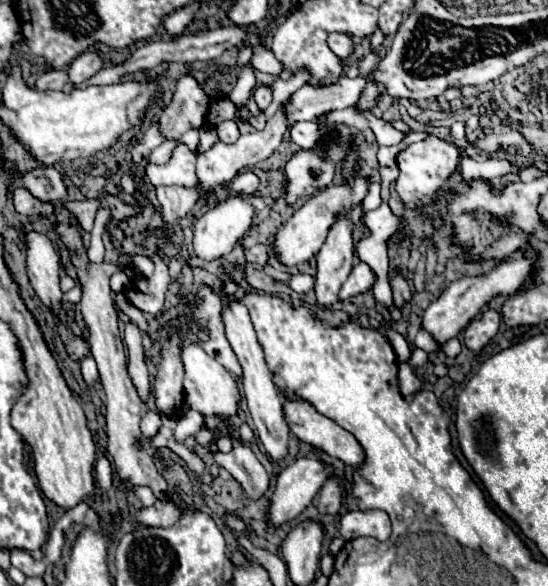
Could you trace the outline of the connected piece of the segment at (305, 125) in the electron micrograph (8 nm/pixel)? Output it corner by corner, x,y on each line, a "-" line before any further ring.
294,122
290,126
290,138
292,138
292,142
296,142
302,148
314,148
316,142
320,142
322,138
332,138
332,136
334,136
332,130
328,130
326,134
322,134
318,130
316,122

